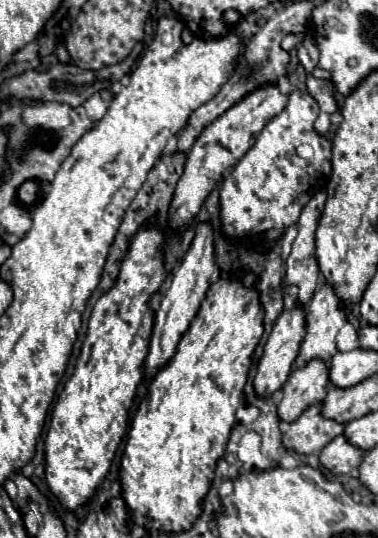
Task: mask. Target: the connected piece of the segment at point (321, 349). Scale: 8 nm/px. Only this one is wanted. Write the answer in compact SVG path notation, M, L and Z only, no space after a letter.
M331 285L319 287L315 291L309 305L305 307L305 321L305 337L301 341L295 367L303 367L311 359L329 363L331 357L337 353L335 337L347 321L347 313L345 309L341 309Z

